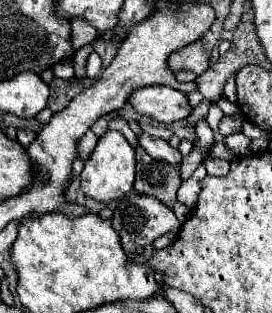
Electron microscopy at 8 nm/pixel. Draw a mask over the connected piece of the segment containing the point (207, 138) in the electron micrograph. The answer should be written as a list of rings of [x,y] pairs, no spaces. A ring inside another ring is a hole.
[[[201,118],[201,120],[197,122],[197,144],[193,146],[191,154],[183,158],[183,162],[201,162],[203,154],[205,154],[213,144],[215,144],[213,130],[209,128],[207,120],[205,120],[205,118]]]

